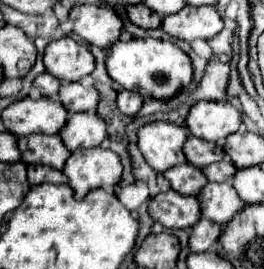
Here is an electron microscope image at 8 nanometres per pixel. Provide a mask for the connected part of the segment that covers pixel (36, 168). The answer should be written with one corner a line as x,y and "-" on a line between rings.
28,165
28,181
30,181
30,185
68,183
68,177
64,177
62,171
52,169
48,165

